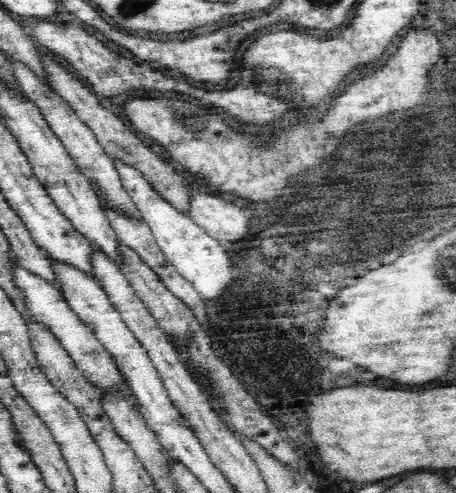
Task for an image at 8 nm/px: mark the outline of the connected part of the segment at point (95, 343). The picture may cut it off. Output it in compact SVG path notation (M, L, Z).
M11 255L5 266L7 266L5 272L8 272L8 278L12 281L12 288L16 289L16 296L20 297L21 308L24 308L28 321L34 325L40 325L40 328L46 329L56 338L56 341L62 345L62 348L77 364L77 369L85 374L88 382L94 385L94 388L98 389L102 404L106 405L108 401L124 401L124 404L136 413L137 418L141 418L141 422L146 423L143 406L139 405L139 399L136 398L127 379L120 372L119 366L115 363L114 355L106 350L92 327L88 326L70 308L61 290L54 285L54 281L44 278L42 274L36 274L35 271L28 270L16 258L11 258Z

